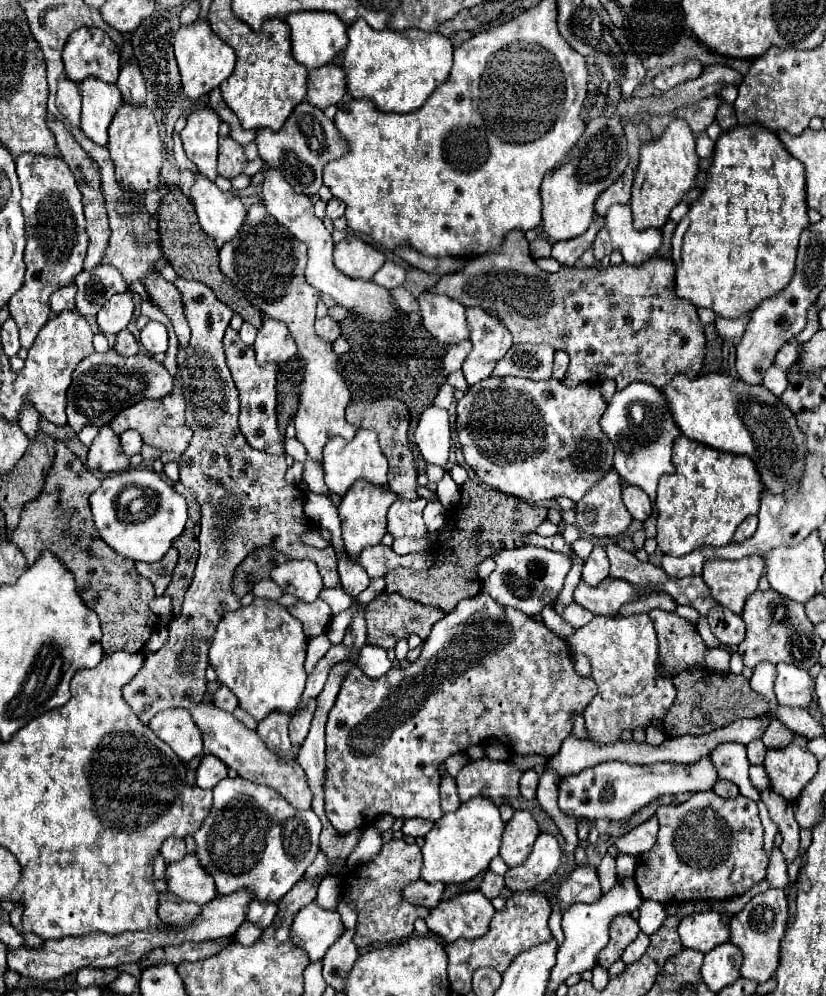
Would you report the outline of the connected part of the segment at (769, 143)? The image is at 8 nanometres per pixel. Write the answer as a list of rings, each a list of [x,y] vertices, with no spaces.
[[[760,123],[736,125],[724,131],[714,147],[708,181],[702,195],[676,227],[672,259],[676,263],[676,293],[696,307],[708,307],[720,317],[750,313],[760,301],[782,291],[794,273],[798,237],[810,225],[806,205],[806,171],[778,139]]]

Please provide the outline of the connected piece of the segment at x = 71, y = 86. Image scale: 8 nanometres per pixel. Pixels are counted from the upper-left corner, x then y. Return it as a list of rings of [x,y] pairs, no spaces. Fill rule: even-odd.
[[[62,75],[58,79],[56,105],[58,105],[60,113],[72,125],[80,125],[80,91],[78,91],[78,83],[74,83],[72,79],[68,79],[66,75]]]

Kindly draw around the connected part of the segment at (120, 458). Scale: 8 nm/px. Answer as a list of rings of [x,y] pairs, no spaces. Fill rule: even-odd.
[[[104,425],[100,427],[100,433],[92,441],[88,449],[88,467],[102,473],[120,473],[130,469],[130,459],[124,455],[120,447],[120,439],[114,435],[114,431]]]

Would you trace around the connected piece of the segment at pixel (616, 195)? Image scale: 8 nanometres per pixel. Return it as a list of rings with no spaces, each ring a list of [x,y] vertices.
[[[628,167],[628,171],[624,171],[624,175],[608,191],[604,191],[604,195],[600,195],[596,203],[596,213],[606,215],[612,205],[628,205],[630,191],[632,191],[632,179],[634,179],[634,171]]]

